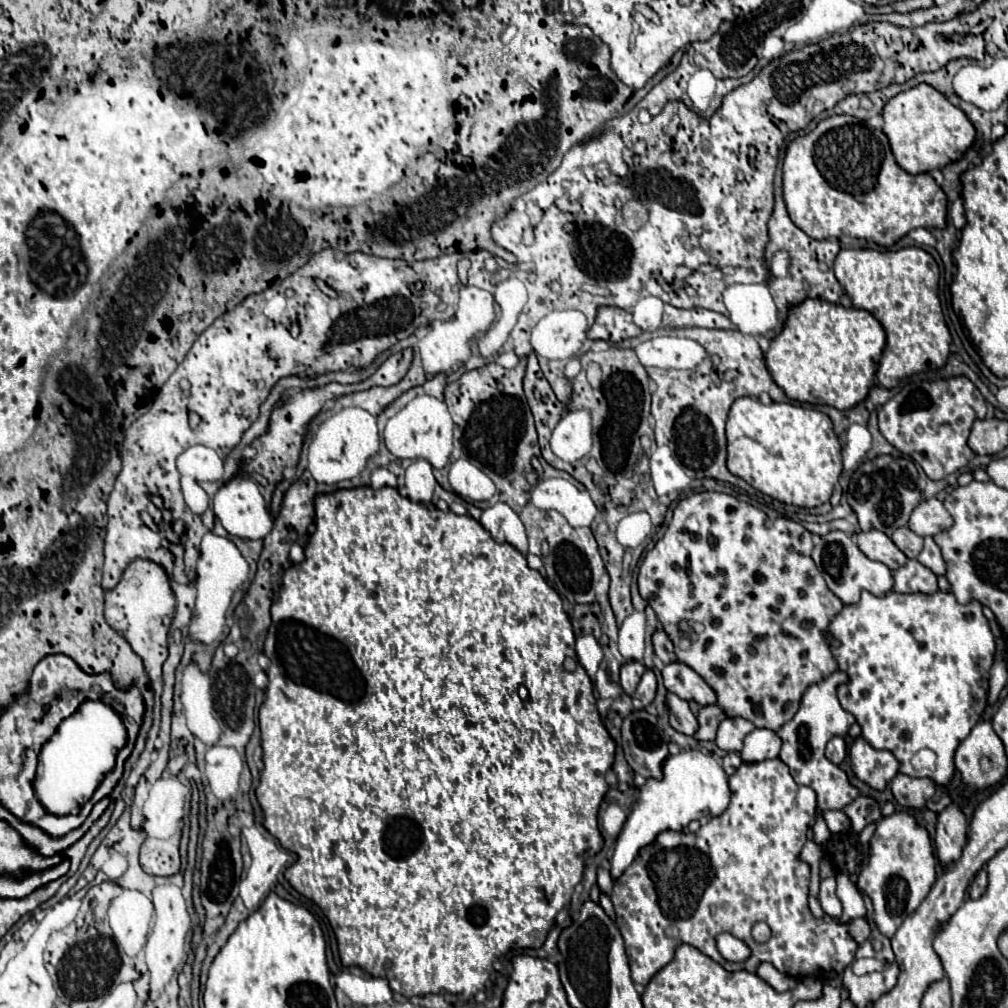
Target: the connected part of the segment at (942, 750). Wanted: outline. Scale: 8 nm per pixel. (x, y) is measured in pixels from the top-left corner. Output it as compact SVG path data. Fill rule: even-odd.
M862 591L860 603L846 605L830 623L828 633L840 641L838 647L832 647L832 653L840 671L850 677L848 683L838 687L838 699L860 723L862 737L874 749L890 751L900 761L900 771L908 777L930 777L936 785L948 787L956 771L954 753L986 709L988 671L994 663L996 645L988 619L982 615L982 605L978 601L960 605L952 593L942 591L932 595L900 595L890 591L884 597ZM920 749L936 753L936 771L914 773L910 759Z

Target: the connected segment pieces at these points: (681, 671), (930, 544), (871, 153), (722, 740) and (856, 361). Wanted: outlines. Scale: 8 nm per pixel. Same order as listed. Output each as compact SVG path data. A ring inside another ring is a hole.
M670 663L662 669L664 685L670 693L676 693L684 701L696 701L698 705L714 705L716 693L706 685L706 681L684 663Z
M924 537L924 549L918 555L918 561L928 567L934 575L946 575L946 563L942 559L940 547L934 543L932 537Z
M834 115L834 117L828 117L824 121L820 121L816 125L814 131L810 131L808 135L804 137L798 137L794 139L788 149L786 149L786 157L784 157L784 165L782 165L782 171L784 171L784 201L786 201L786 207L788 207L788 213L790 213L790 219L812 239L840 239L842 235L846 237L854 237L854 239L866 239L866 241L874 241L876 245L880 247L892 247L898 239L902 239L904 235L908 235L908 231L912 229L918 229L918 227L926 227L926 229L932 229L932 227L940 227L944 229L946 227L946 211L948 211L948 201L946 201L946 195L944 191L938 187L938 183L928 175L928 173L922 173L922 175L910 175L906 173L894 159L892 151L890 151L890 143L888 143L888 137L880 131L880 129L874 129L874 127L868 127L866 123L862 123L860 119L856 117L850 117L850 115Z
M728 717L718 727L716 745L724 751L740 751L744 737L754 729L754 723L742 717Z
M820 299L790 307L784 331L770 341L766 365L784 393L800 403L852 409L874 387L886 333L878 319L862 309L846 309Z

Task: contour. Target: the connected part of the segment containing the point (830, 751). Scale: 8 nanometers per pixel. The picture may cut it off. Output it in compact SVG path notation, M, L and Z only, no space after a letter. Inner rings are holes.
M832 737L828 741L828 745L826 745L826 757L832 763L836 763L836 765L842 763L842 759L846 757L846 741L844 741L844 737Z

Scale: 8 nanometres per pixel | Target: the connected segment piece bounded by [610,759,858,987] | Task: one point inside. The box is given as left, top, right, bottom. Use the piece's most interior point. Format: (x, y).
(740, 868)

